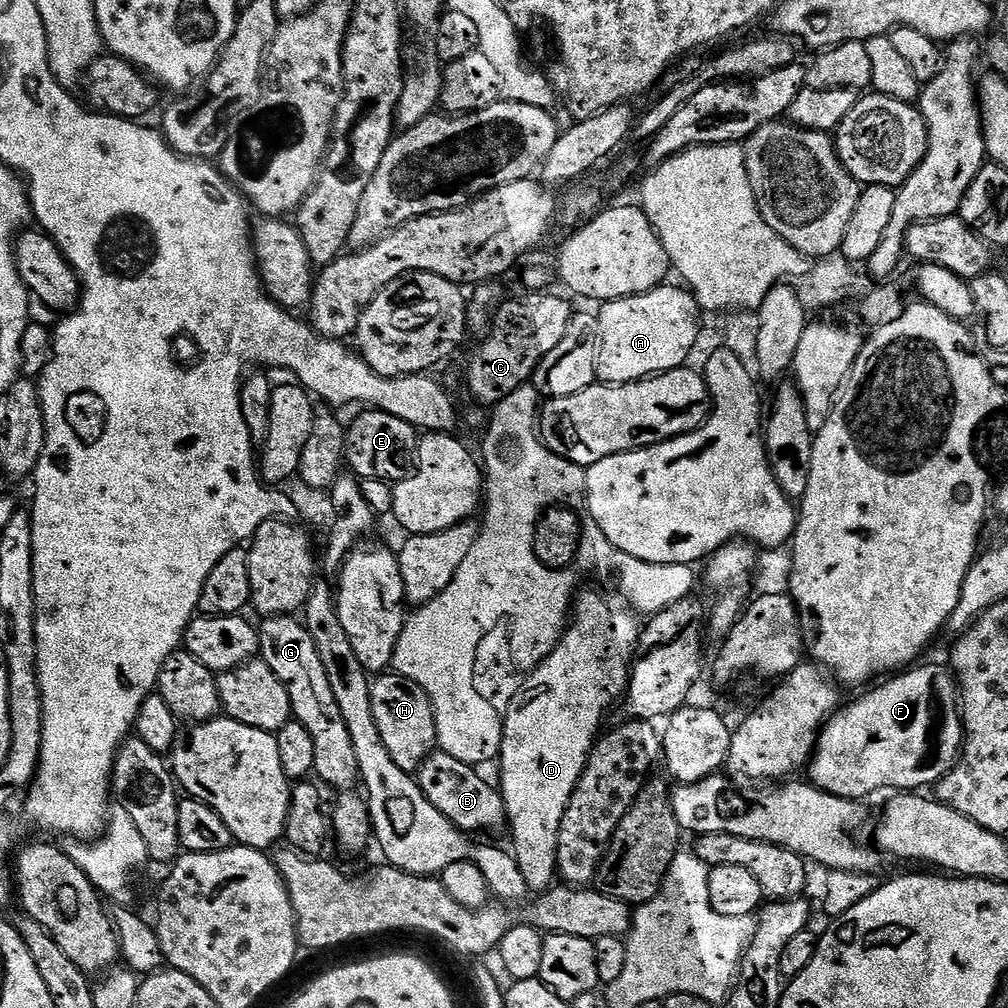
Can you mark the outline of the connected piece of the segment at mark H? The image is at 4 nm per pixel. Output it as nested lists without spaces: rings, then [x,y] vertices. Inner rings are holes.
[[[380,674],[371,681],[370,706],[378,734],[382,734],[382,746],[394,758],[394,766],[413,774],[419,772],[420,764],[437,747],[436,723],[430,698],[414,682],[395,674]]]

